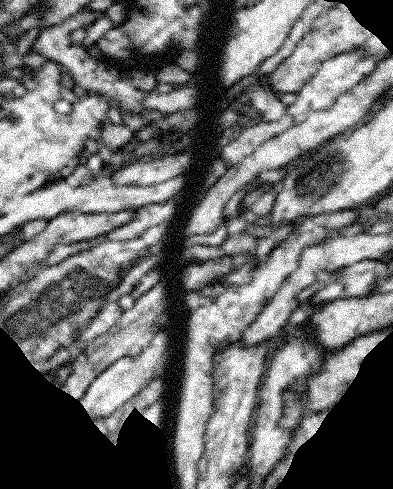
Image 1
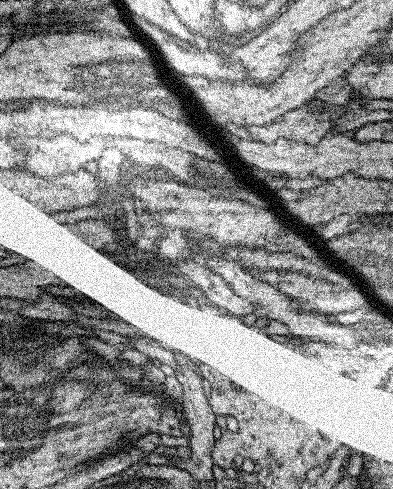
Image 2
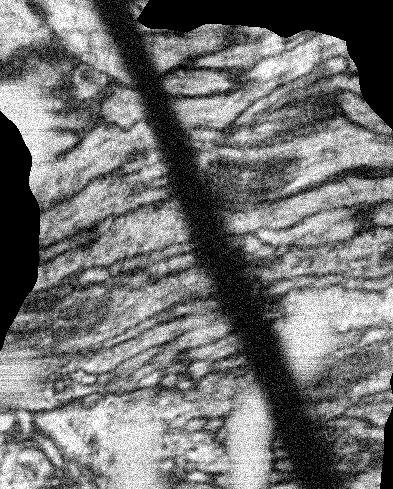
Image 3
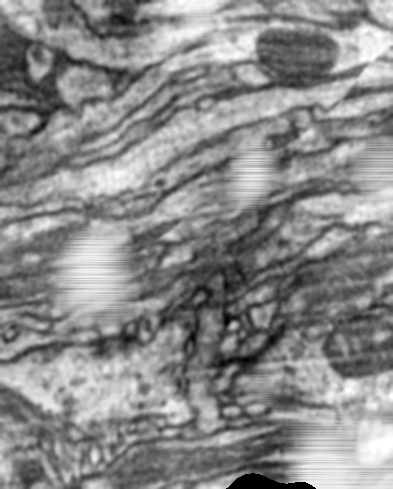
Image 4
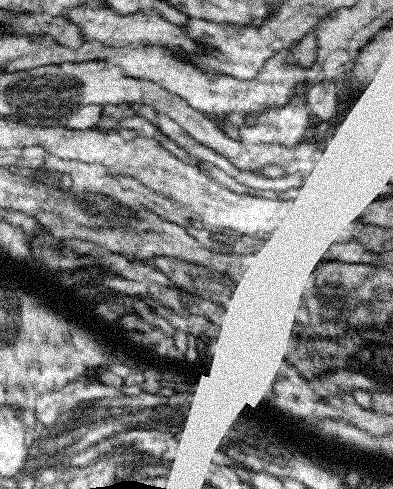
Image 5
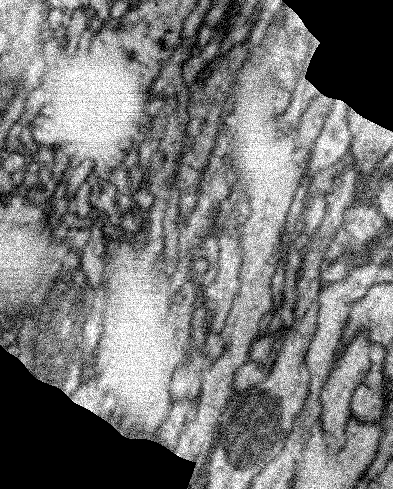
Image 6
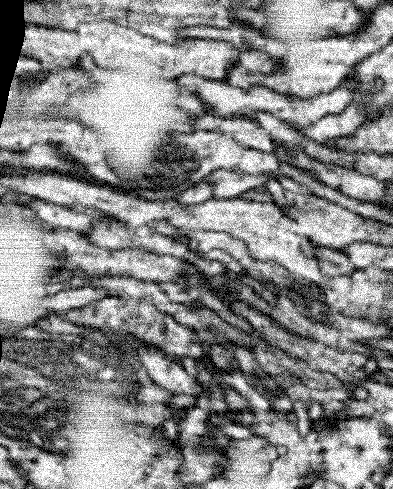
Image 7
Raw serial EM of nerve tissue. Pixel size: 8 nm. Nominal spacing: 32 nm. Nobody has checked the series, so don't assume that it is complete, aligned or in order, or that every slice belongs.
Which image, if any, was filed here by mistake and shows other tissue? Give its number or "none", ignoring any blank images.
none

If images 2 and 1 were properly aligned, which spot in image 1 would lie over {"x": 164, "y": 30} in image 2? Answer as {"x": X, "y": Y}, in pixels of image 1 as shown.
{"x": 329, "y": 278}

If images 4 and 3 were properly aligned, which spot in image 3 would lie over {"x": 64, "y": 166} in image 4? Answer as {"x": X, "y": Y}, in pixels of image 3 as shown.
{"x": 101, "y": 179}

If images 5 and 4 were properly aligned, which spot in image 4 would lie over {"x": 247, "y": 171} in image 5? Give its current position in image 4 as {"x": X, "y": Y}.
{"x": 110, "y": 128}

